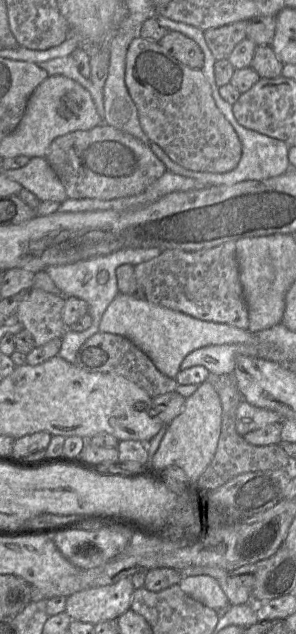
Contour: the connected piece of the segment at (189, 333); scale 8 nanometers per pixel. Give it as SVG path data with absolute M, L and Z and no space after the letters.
M119 293L107 307L99 332L121 335L132 341L164 375L175 379L184 358L192 351L210 345L245 344L257 349L257 357L280 361L280 351L260 341L254 333L225 323L202 321L179 311L158 306L146 299L136 299Z

